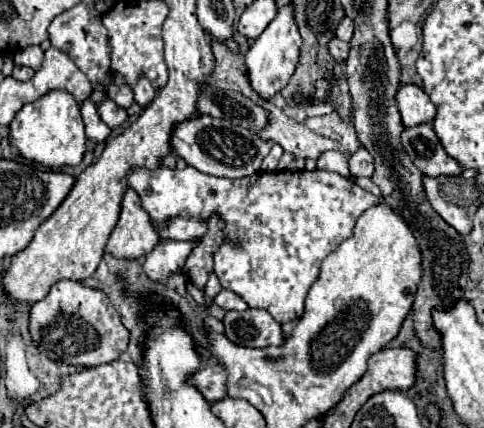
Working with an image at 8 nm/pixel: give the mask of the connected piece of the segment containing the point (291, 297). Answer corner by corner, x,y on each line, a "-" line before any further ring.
160,166
158,170
142,170
136,168
128,176
130,186
138,192
144,210
150,214
154,226
160,220
170,216
200,216
208,218
212,212
220,212
226,222
226,238
234,242
224,242
220,250
214,254
214,272
220,278
224,288
230,288
238,296
242,296
250,308
264,308
272,314
272,318
280,324
300,318
304,312
304,300
318,278
320,262
336,250
338,244
352,236
356,220
372,206
380,204
382,198
372,196
370,192
362,190
358,184
352,184
340,174
326,172
326,170
300,170
300,172
254,172
252,176
230,180
230,178
216,178
204,172
198,172
192,166
184,170
168,170

